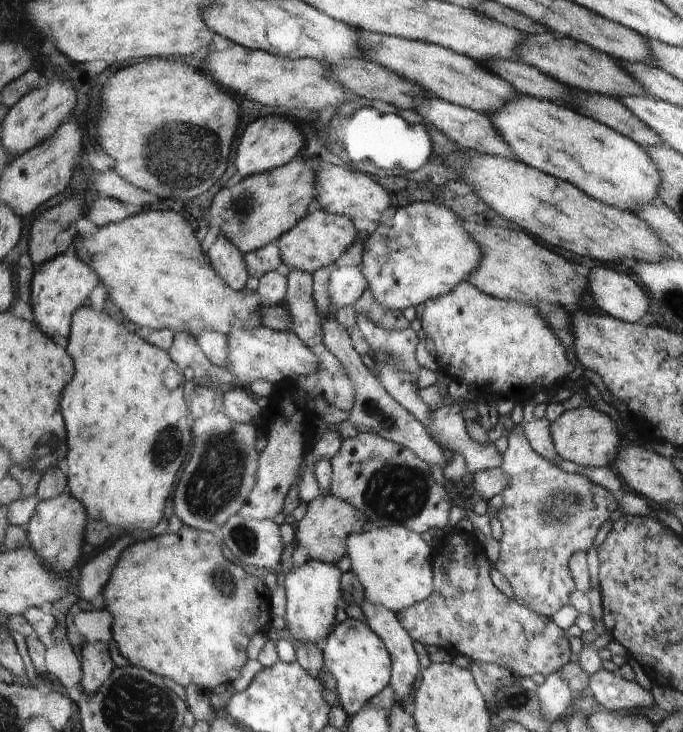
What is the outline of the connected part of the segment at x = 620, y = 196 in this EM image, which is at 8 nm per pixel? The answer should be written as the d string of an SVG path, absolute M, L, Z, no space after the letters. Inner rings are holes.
M522 94L506 103L499 113L488 116L495 129L512 147L520 162L550 176L559 177L560 180L568 181L582 189L588 196L595 197L606 205L634 213L636 204L646 206L652 204L654 200L659 200L660 171L648 152L633 140L593 118L581 115L570 107Z

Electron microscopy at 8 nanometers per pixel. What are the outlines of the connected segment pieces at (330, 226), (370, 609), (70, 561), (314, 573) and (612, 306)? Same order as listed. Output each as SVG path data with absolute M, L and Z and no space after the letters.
M312 210L307 212L307 215L291 231L284 232L275 245L280 250L282 264L288 270L302 270L313 275L324 266L332 267L332 262L336 262L352 244L352 240L356 238L356 232L350 217L331 214L326 210Z
M365 600L361 604L362 612L366 617L366 624L370 626L376 634L378 634L380 640L387 648L387 652L391 656L391 683L390 687L394 692L394 700L396 703L406 704L412 703L415 694L413 688L416 676L418 672L422 672L420 664L418 662L418 656L414 649L414 640L410 637L410 634L402 628L400 622L396 620L395 614L392 614L390 610L382 608L380 604L370 604Z
M68 490L62 496L48 502L41 502L38 506L34 519L28 527L31 545L36 550L36 554L40 554L44 564L52 568L56 574L60 576L70 574L87 550L87 531L91 520L86 504L82 504L80 498L76 500L76 496L72 496Z
M320 560L306 561L304 566L294 568L285 576L286 591L286 637L291 641L308 640L317 644L330 634L330 626L334 624L336 604L340 600L340 568L334 564L326 564Z
M592 264L587 270L588 292L606 315L628 323L638 323L648 312L648 298L630 276L608 270L605 264Z

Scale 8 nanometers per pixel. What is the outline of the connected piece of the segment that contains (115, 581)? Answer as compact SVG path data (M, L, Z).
M187 525L182 526L176 534L169 533L166 536L158 536L158 538L152 538L151 540L140 537L133 546L122 552L122 557L112 574L112 579L103 590L104 608L110 610L116 616L114 632L116 632L116 640L120 642L120 648L122 648L124 656L128 656L134 664L144 666L144 668L148 668L148 670L152 670L152 672L162 677L170 678L170 681L174 681L184 688L194 683L207 693L213 692L216 686L220 686L220 684L232 684L234 678L240 676L242 666L246 664L246 660L249 660L248 656L246 656L246 646L248 646L250 638L256 632L262 632L263 626L270 624L272 620L270 590L266 586L262 586L264 582L260 582L261 577L246 572L247 570L244 570L242 566L225 558L222 553L222 545L223 541L220 539L219 534L202 532Z

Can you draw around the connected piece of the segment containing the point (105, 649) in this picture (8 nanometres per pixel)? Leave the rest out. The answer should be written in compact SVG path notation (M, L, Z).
M89 642L83 649L81 661L85 670L82 686L86 693L98 692L116 670L110 646L106 646L104 642Z

